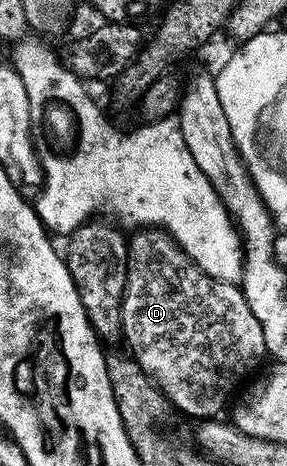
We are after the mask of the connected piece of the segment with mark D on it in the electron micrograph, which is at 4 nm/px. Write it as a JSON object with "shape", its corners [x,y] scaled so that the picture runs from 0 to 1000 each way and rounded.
{"shape":[[[491,489],[467,502],[477,504],[470,504],[467,511],[453,509],[446,513],[449,582],[443,584],[443,609],[436,612],[429,661],[422,663],[422,712],[429,719],[429,734],[439,734],[439,738],[449,740],[439,742],[446,758],[463,762],[463,770],[470,770],[498,790],[498,798],[519,803],[533,822],[568,839],[578,854],[603,865],[606,873],[613,873],[627,886],[634,880],[638,886],[662,888],[662,893],[672,895],[672,901],[753,899],[760,891],[767,891],[756,886],[763,886],[784,869],[784,878],[801,869],[805,856],[829,843],[843,822],[850,822],[885,798],[913,792],[909,775],[916,775],[920,768],[930,768],[923,732],[916,730],[916,704],[902,695],[902,687],[889,687],[889,670],[875,670],[875,661],[854,642],[854,629],[840,622],[836,612],[808,605],[767,605],[763,601],[749,601],[735,592],[711,588],[711,584],[697,579],[697,575],[690,575],[638,539],[631,539],[631,532],[617,526],[610,513],[557,489]]]}

